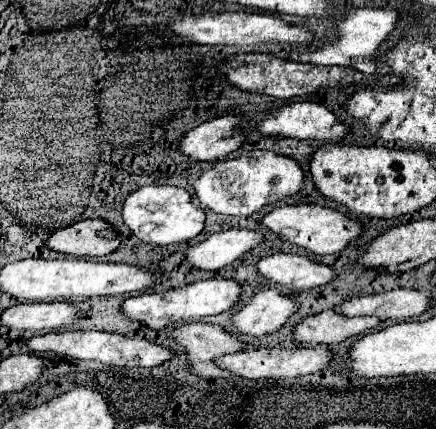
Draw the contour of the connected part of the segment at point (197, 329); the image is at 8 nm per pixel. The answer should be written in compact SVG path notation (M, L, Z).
M201 322L175 328L173 340L187 350L191 372L197 376L205 376L205 378L233 376L229 370L219 368L215 364L215 358L247 350L247 344L239 340L235 334L227 332L221 326L201 324Z

